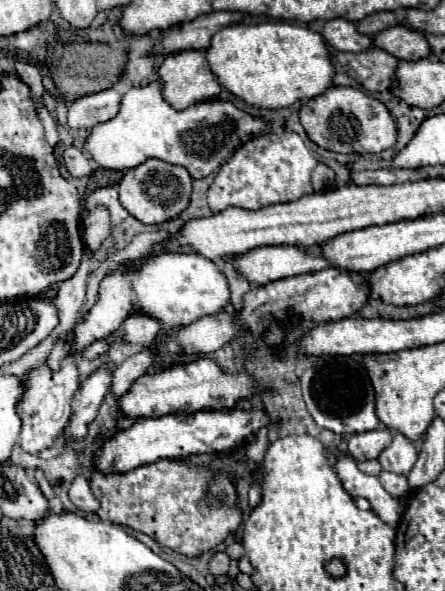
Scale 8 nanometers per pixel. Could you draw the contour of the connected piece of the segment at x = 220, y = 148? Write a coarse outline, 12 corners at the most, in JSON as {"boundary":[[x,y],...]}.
{"boundary":[[162,82],[130,88],[92,128],[102,168],[148,158],[210,176],[270,122],[230,100],[184,110]]}

